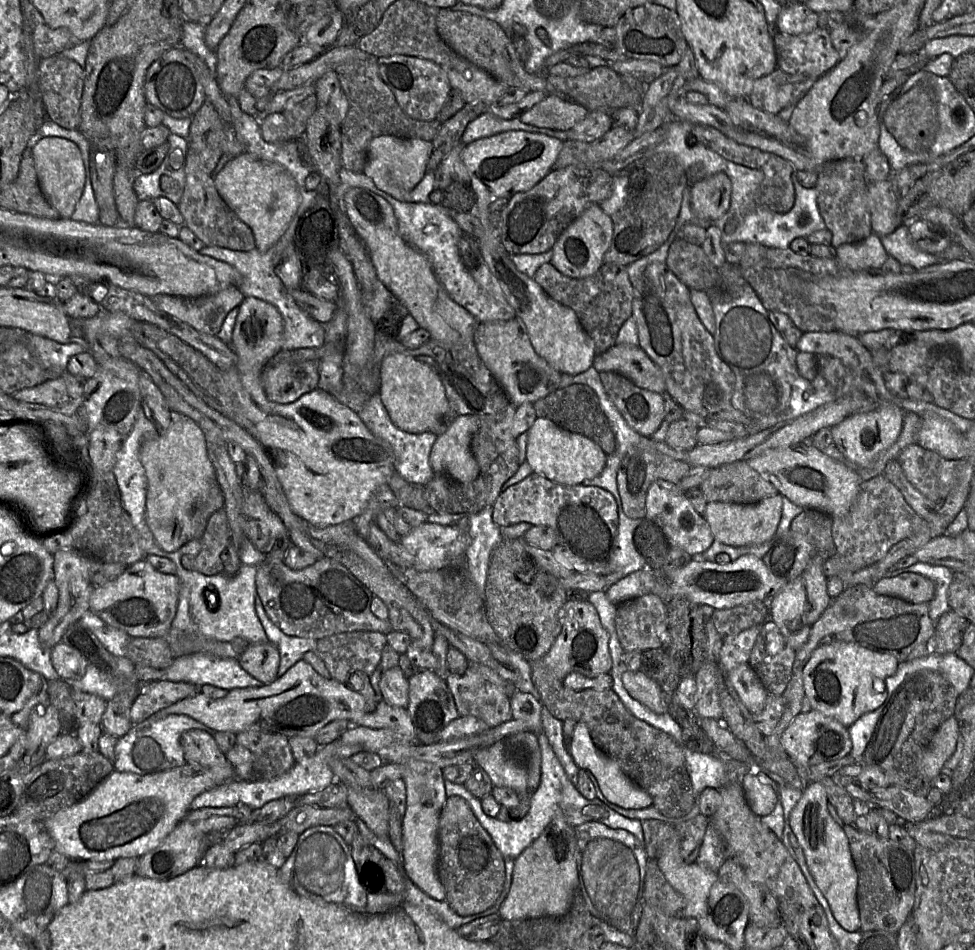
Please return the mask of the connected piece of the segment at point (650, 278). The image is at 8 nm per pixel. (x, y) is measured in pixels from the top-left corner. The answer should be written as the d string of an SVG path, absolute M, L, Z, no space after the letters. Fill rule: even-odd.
M653 262L647 265L636 283L632 283L632 288L632 315L637 325L639 346L662 370L666 393L684 410L705 417L735 422L748 428L750 432L755 431L753 421L731 404L735 385L734 373L717 355L713 335L701 322L691 302L690 288L672 273L666 262Z

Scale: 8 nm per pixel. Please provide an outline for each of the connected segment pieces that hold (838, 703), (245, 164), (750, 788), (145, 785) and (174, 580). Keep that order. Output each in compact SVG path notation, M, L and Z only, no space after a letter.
M836 641L818 647L803 670L806 698L813 710L849 728L863 714L880 707L888 696L886 679L894 675L899 661L891 654L879 653L854 643Z
M248 152L230 159L215 178L215 185L230 209L245 222L255 237L255 248L268 251L285 233L301 196L296 181L282 166L265 162Z
M753 770L741 779L746 802L753 813L764 816L769 814L777 803L775 789L759 778L761 771Z
M186 762L182 766L149 775L115 770L85 798L57 811L43 822L53 839L53 851L72 861L102 862L119 858L139 858L156 848L175 829L190 811L190 804L196 796L233 780L239 779L231 764L204 768Z
M146 559L129 565L114 581L95 586L89 599L89 610L106 624L126 632L132 638L165 637L172 630L178 607L179 578L161 573Z

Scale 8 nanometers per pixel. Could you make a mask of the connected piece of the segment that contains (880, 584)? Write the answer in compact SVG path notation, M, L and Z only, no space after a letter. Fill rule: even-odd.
M902 573L882 578L874 585L879 595L892 596L913 604L929 603L935 594L934 582L917 573Z

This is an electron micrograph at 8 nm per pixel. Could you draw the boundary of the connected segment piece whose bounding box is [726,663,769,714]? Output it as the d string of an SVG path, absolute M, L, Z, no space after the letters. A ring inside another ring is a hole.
M748 663L739 664L730 670L726 678L750 713L756 714L763 710L769 693Z

